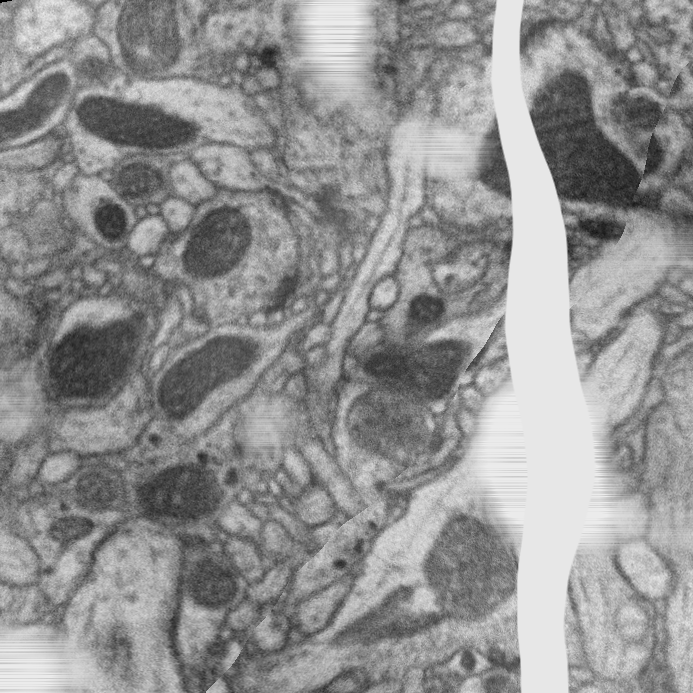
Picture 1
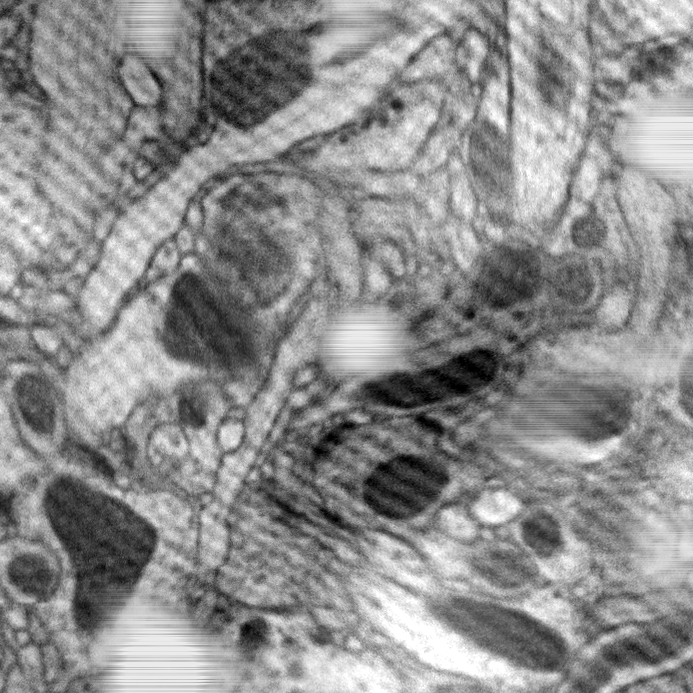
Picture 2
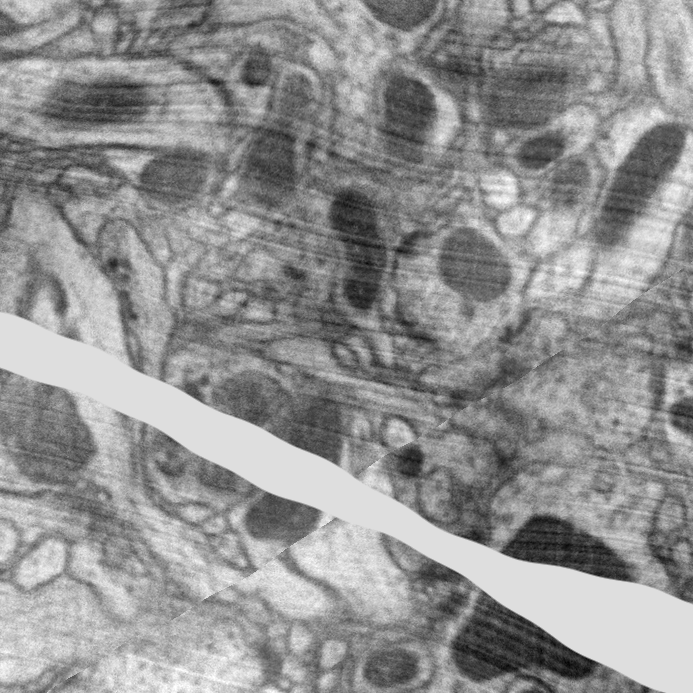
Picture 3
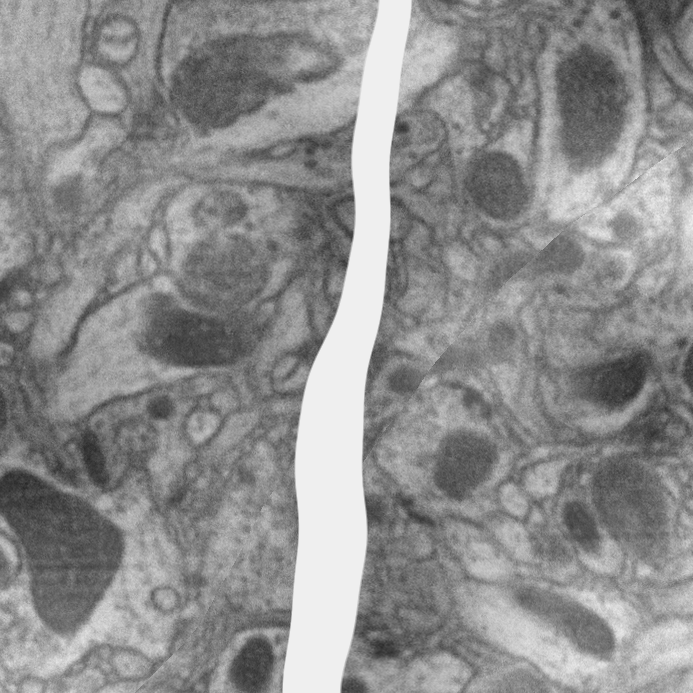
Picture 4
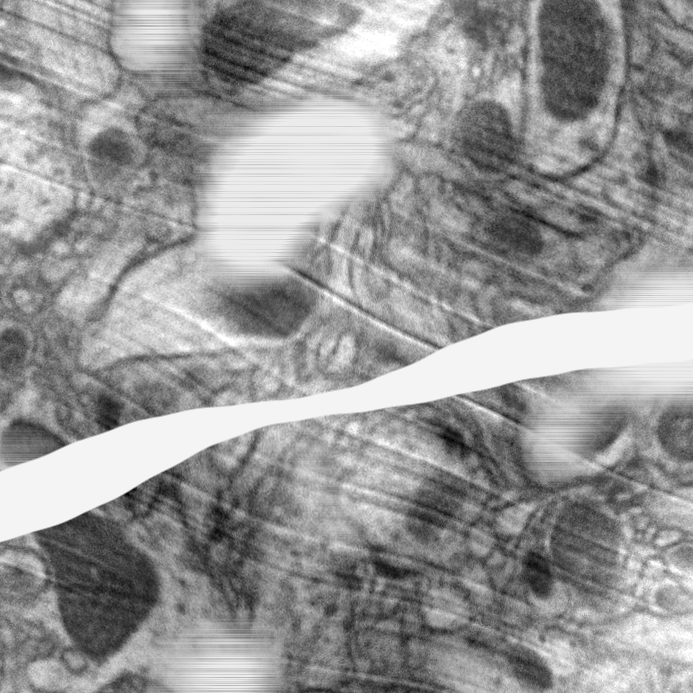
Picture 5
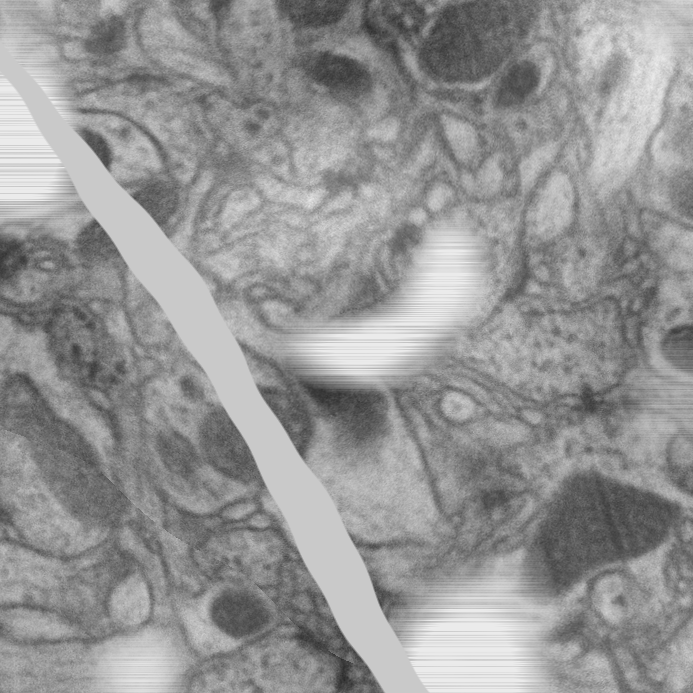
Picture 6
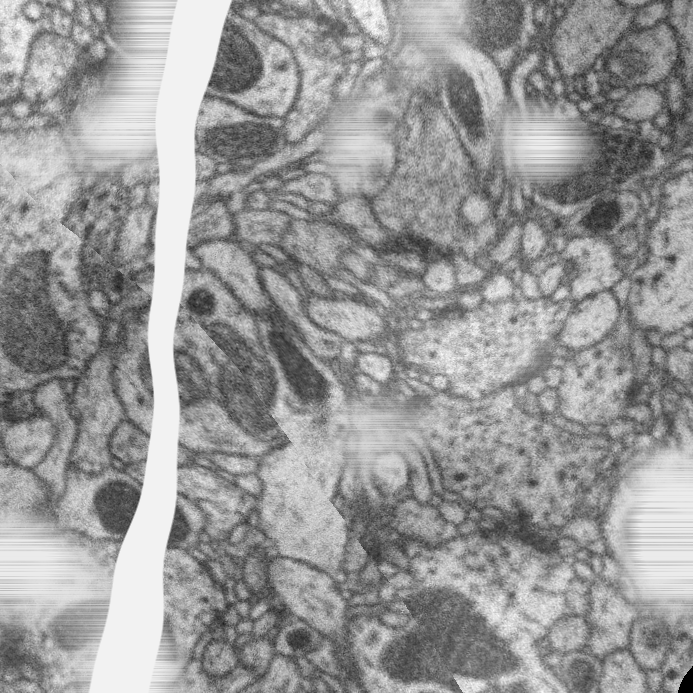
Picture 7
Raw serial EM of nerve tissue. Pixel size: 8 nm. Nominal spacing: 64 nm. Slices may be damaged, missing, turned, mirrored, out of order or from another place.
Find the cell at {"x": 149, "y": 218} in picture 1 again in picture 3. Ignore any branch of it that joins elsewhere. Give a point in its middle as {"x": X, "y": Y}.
{"x": 501, "y": 185}

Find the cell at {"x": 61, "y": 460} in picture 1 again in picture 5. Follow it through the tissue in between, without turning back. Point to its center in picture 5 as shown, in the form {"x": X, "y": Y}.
{"x": 643, "y": 259}

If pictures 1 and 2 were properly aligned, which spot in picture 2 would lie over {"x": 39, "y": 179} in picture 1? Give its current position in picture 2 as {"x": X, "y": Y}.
{"x": 614, "y": 584}

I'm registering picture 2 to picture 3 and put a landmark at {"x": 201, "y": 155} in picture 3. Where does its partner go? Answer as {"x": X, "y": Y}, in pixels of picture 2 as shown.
{"x": 515, "y": 192}

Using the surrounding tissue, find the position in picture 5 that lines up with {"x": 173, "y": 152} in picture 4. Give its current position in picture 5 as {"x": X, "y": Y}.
{"x": 207, "y": 110}

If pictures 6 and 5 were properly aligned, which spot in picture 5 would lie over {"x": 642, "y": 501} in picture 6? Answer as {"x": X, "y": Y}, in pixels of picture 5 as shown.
{"x": 115, "y": 632}

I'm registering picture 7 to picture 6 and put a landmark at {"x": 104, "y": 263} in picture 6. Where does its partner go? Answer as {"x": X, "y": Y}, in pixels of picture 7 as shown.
{"x": 208, "y": 161}

